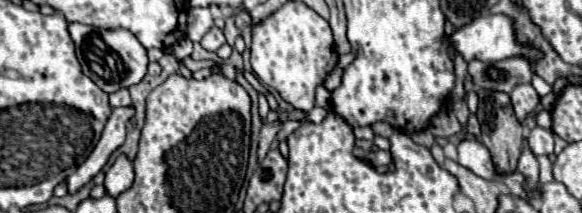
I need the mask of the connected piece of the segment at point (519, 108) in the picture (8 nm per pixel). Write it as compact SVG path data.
M517 84L509 96L511 96L517 118L529 116L539 102L539 96L531 84Z

